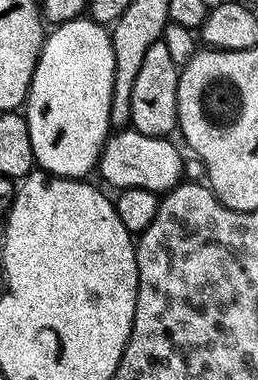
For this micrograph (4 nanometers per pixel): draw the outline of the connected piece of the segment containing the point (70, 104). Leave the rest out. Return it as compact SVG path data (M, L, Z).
M89 17L58 23L45 36L41 56L37 58L33 80L29 86L29 98L23 104L27 129L31 133L31 149L36 166L50 175L61 175L65 179L81 179L96 168L101 157L101 148L111 134L112 83L115 73L110 32Z

